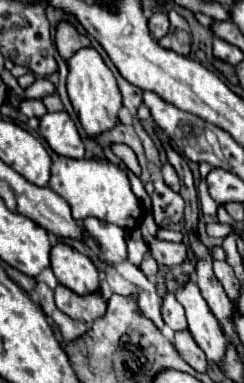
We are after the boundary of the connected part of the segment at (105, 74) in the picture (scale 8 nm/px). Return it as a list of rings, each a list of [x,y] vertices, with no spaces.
[[[82,47],[68,59],[68,95],[72,107],[84,127],[84,131],[92,137],[100,131],[106,131],[118,123],[118,111],[122,107],[122,95],[116,83],[116,77],[104,63],[102,55],[94,47]]]

